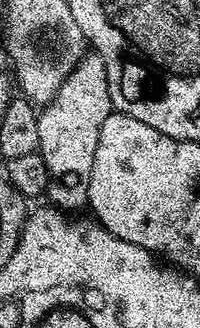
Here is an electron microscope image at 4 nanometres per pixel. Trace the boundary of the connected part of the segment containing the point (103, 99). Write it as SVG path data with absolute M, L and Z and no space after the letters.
M86 55L70 77L62 84L52 102L43 106L37 116L39 152L47 165L51 179L47 196L57 208L68 213L88 205L89 179L93 172L94 154L106 117L112 114L112 94L109 91L106 66L98 55Z

